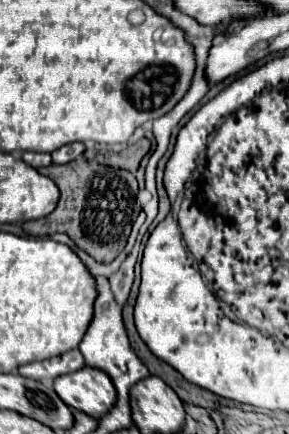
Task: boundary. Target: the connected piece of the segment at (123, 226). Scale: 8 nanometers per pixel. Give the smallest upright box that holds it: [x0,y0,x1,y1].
[32,157,140,263]

